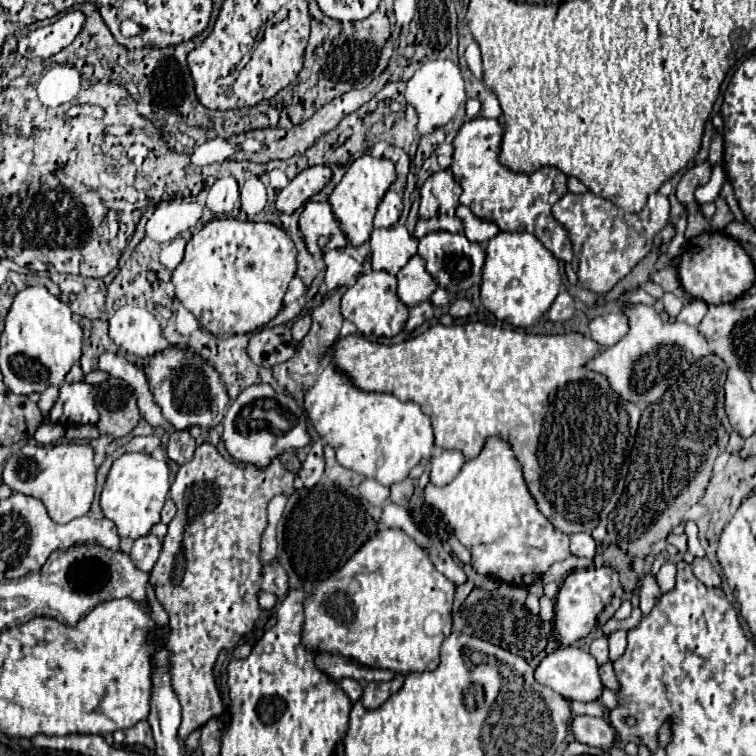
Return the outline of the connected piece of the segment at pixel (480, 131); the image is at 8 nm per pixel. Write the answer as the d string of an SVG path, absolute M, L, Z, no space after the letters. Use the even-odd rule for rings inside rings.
M474 117L462 125L454 139L452 173L462 185L460 205L466 205L478 219L496 223L500 231L524 231L536 235L546 249L560 261L572 259L572 245L564 227L552 217L550 209L566 193L566 175L556 167L542 167L534 173L516 173L498 161L502 141L502 125L498 119ZM508 211L508 217L506 217Z

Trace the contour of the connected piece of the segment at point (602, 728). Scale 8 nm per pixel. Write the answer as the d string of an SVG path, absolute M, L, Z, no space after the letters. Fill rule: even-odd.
M588 715L574 717L572 731L576 735L576 741L590 745L590 747L604 749L604 751L610 749L616 741L616 731L602 717L588 717Z

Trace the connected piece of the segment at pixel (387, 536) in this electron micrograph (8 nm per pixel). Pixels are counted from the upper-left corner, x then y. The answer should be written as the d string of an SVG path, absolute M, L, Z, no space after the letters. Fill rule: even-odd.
M382 529L378 531L376 537L368 539L348 561L342 569L338 569L336 573L332 573L332 577L320 581L312 593L306 595L304 599L304 625L302 625L302 645L308 649L308 651L320 651L320 653L332 653L332 655L342 655L342 657L348 657L360 665L366 665L366 667L374 667L374 669L390 669L390 671L396 671L396 673L422 673L422 671L434 671L438 665L440 665L440 645L442 641L446 639L444 633L438 633L438 635L426 635L424 631L424 621L430 613L440 613L442 621L448 623L448 633L450 633L450 611L452 611L452 601L454 601L454 593L456 593L456 587L452 581L448 581L440 571L436 571L436 567L432 565L432 561L428 559L426 551L422 547L418 547L402 529ZM352 583L358 585L356 591L352 591Z

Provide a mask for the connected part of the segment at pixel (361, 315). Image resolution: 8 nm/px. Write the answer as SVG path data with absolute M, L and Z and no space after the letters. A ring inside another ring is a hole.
M370 271L356 279L342 297L342 315L358 327L364 337L394 337L400 333L408 319L408 307L396 297L396 277L386 271Z

